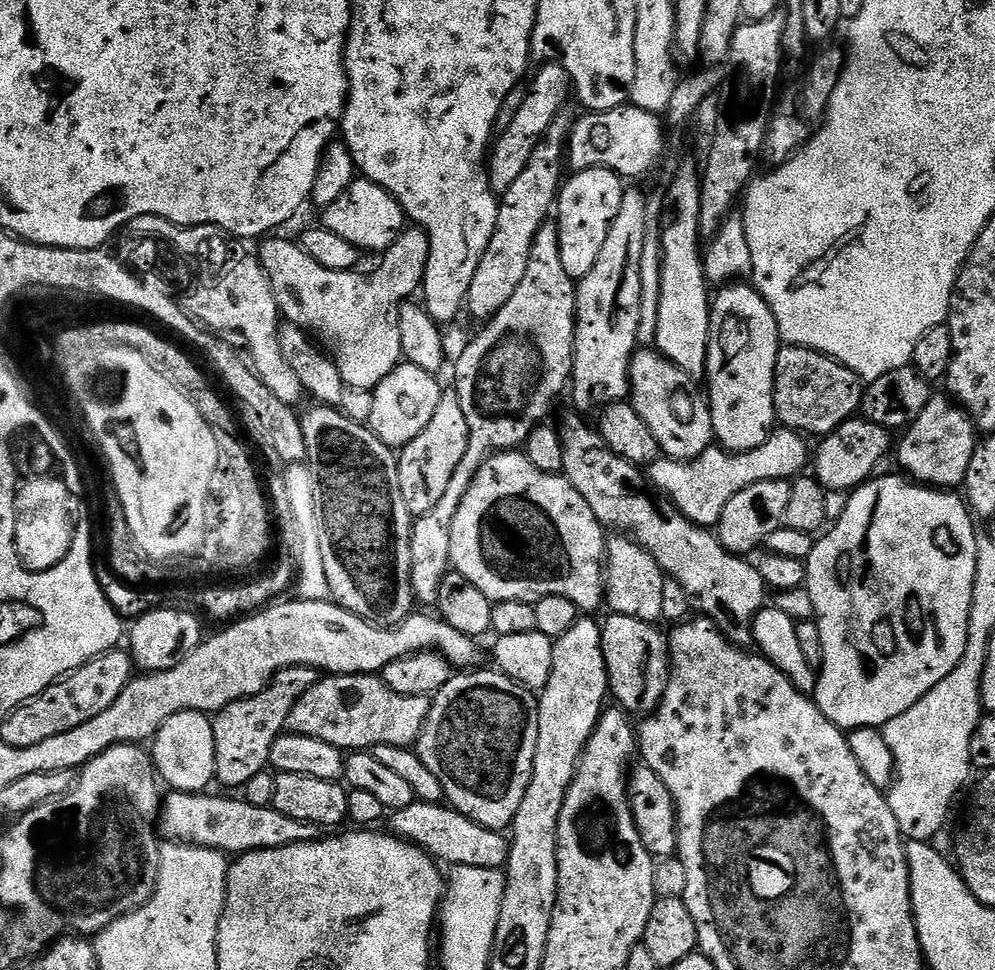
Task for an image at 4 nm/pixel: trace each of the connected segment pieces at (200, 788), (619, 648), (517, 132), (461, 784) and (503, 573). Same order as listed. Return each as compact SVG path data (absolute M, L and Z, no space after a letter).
M183 712L166 718L150 741L150 755L159 779L177 792L204 792L216 780L212 720L202 712Z
M615 614L609 617L602 624L601 646L611 699L616 699L613 701L625 713L636 718L647 718L660 707L668 685L670 657L665 633L660 633L657 625L647 620Z
M544 62L539 67L532 85L526 88L527 95L518 106L518 114L514 114L514 122L510 122L510 126L506 126L506 130L495 137L486 160L488 186L497 194L510 190L518 174L526 170L526 162L530 162L534 146L538 146L538 142L544 139L554 118L561 115L563 108L560 107L567 102L568 96L570 100L570 81L563 66Z
M499 670L476 671L453 675L446 686L442 686L442 690L432 697L430 714L414 751L426 770L430 770L442 786L444 800L453 810L478 822L478 826L504 830L511 825L514 814L518 814L518 806L522 806L522 797L530 786L531 772L534 770L538 743L537 697Z
M520 450L498 452L489 456L478 470L478 474L474 474L470 482L470 490L466 490L466 498L462 498L458 506L458 514L454 514L454 522L450 526L450 564L458 574L462 574L462 578L466 578L466 582L478 586L478 590L482 590L482 594L486 594L488 600L498 604L502 602L537 604L542 598L557 596L570 598L570 602L574 602L574 606L581 613L596 614L600 604L602 608L606 600L606 529L604 525L598 522L598 518L594 518L594 510L590 510L586 498L582 498L582 494L578 494L578 490L570 486L570 482L563 474L554 476L538 470Z

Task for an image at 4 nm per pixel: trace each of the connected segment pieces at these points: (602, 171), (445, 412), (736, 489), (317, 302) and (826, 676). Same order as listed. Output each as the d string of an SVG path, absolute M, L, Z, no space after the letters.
M587 168L581 172L572 172L563 181L560 194L554 209L554 223L558 230L558 250L562 258L562 267L574 281L580 281L594 270L594 262L598 262L598 253L606 242L606 234L610 234L610 226L614 218L618 218L618 210L622 206L622 198L626 191L625 181L609 168Z
M448 390L441 395L438 410L434 410L434 418L426 425L426 430L414 438L405 448L399 449L398 482L402 490L402 502L406 502L406 510L413 517L419 518L434 510L442 494L446 494L446 486L450 486L450 478L454 478L454 470L458 470L458 462L462 462L462 454L466 454L468 445L468 427L466 414L462 414L462 402L455 391Z
M783 426L777 427L772 435L762 446L758 446L749 452L737 452L729 454L719 446L707 448L705 452L698 458L693 460L670 460L661 458L647 465L646 475L655 491L663 494L672 501L682 515L690 522L699 524L700 527L709 530L715 529L716 524L722 518L722 510L726 506L726 502L730 502L730 498L734 498L734 494L738 494L742 490L746 490L746 486L754 486L763 480L786 480L791 481L793 478L801 475L805 471L804 468L810 464L810 444L799 432L791 432L789 428Z
M415 226L405 227L401 232L400 237L389 246L388 251L383 253L380 265L377 266L376 272L372 272L369 276L363 276L360 270L353 270L351 272L339 272L338 270L326 270L326 266L318 266L318 262L314 262L314 258L310 258L310 254L306 254L300 249L299 243L288 240L272 240L276 238L268 238L263 241L264 244L258 253L260 265L264 267L264 272L268 276L268 281L272 287L272 293L276 299L276 305L280 308L281 317L287 323L292 324L295 328L301 328L302 331L308 333L313 341L318 342L319 347L336 363L338 374L342 374L345 385L349 389L352 388L365 388L371 390L378 386L378 382L382 382L382 378L386 378L386 374L390 374L396 368L396 365L401 363L402 360L402 334L400 333L400 305L405 303L409 298L421 291L424 275L426 274L426 266L430 258L430 242L428 241L428 233L422 228Z
M877 475L855 489L845 499L849 500L845 502L836 525L834 520L831 527L819 537L821 540L817 539L813 543L812 553L808 555L806 561L808 570L806 587L810 599L814 601L815 619L820 625L822 638L822 659L818 665L814 699L816 705L822 710L822 714L826 714L830 722L834 722L845 730L883 729L885 724L898 718L898 714L906 714L910 706L914 706L926 694L930 694L930 690L934 690L934 686L938 686L938 682L942 682L942 678L946 678L946 674L950 674L950 670L954 670L962 662L962 654L966 654L968 645L970 606L974 598L974 582L976 581L976 537L978 535L978 529L972 525L973 513L955 491L921 486L903 475L895 475Z

